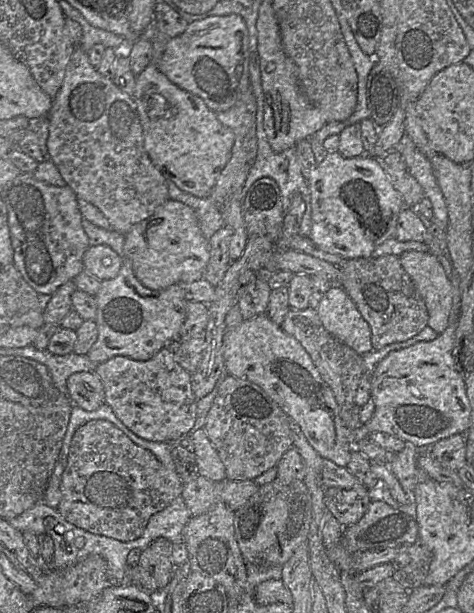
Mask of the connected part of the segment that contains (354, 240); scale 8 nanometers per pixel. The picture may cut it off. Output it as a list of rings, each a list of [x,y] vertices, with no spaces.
[[[328,152],[324,160],[312,170],[307,185],[311,207],[311,229],[308,238],[320,250],[342,259],[368,258],[380,244],[394,238],[397,217],[404,207],[404,202],[384,172],[379,159],[366,155],[345,158],[338,152]]]

